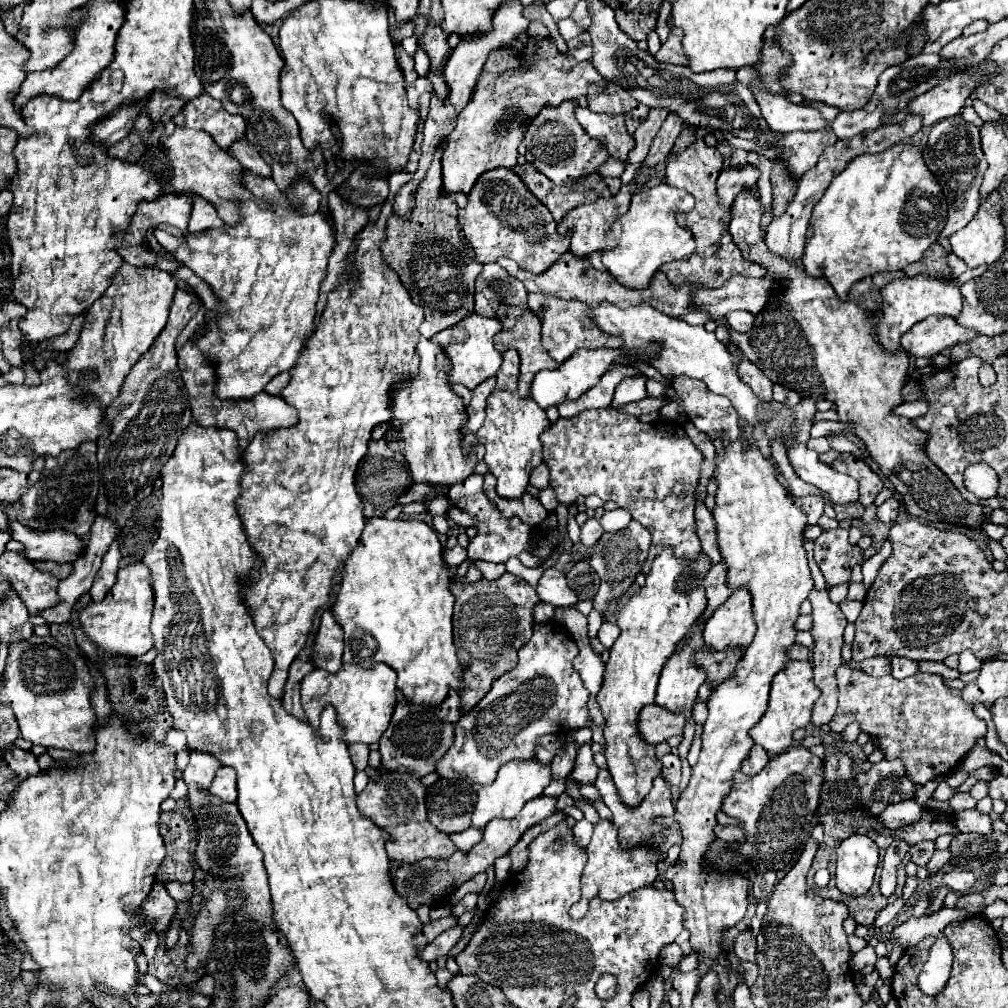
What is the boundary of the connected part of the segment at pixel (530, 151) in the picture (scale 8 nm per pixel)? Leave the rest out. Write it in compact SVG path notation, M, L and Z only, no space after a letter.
M564 101L556 107L544 107L528 125L528 131L524 135L526 159L554 185L564 185L568 181L576 181L588 173L594 173L596 167L608 159L608 153L602 149L600 141L588 137L588 133L576 121L574 107L574 101Z

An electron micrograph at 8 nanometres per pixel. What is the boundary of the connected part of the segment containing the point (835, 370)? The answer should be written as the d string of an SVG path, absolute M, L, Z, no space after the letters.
M742 189L738 193L730 213L730 233L742 255L748 261L762 265L766 277L786 281L786 287L770 293L770 301L766 309L756 315L752 331L734 331L725 317L717 319L716 324L728 327L731 339L758 369L766 373L766 377L770 377L770 381L802 393L802 397L828 399L838 407L840 421L856 423L854 435L864 441L872 459L904 497L910 515L928 523L946 521L980 529L986 509L962 499L952 481L932 465L924 453L926 433L914 429L910 419L894 417L890 413L892 407L900 405L900 389L908 375L908 353L890 353L878 343L876 325L882 299L880 289L872 285L872 277L854 283L848 299L840 301L825 278L810 277L804 265L798 267L794 261L770 253L766 247L766 231L762 229L766 211L752 189Z

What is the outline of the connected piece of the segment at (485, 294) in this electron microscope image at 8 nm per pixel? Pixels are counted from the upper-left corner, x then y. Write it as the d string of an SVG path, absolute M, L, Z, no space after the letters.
M498 263L484 265L476 279L476 307L478 315L492 317L490 301L504 301L510 305L526 305L526 295L520 293L522 283L506 273Z

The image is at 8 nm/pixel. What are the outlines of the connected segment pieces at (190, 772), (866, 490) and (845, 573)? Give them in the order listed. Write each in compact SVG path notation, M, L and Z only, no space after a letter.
M192 751L190 761L188 761L186 769L182 771L182 779L186 781L186 785L198 785L200 789L208 789L218 767L222 767L222 765L212 755Z
M842 453L842 457L834 461L834 467L838 471L842 471L842 473L852 475L860 483L860 499L858 501L864 507L872 505L874 499L876 499L876 495L884 487L884 481L880 479L880 475L876 475L862 459L856 459L856 457L848 455L848 453Z
M842 527L824 531L814 541L814 559L828 587L848 583L850 569L860 563L860 547L848 543L848 531Z

